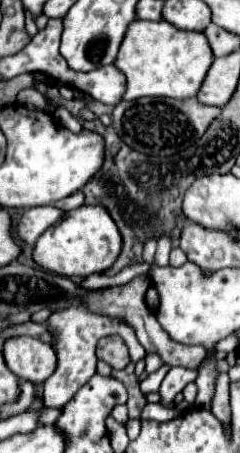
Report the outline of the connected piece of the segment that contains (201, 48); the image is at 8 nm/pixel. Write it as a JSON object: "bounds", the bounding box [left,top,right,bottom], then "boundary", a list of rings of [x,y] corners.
{"bounds":[116,20,214,100],"boundary":[[[136,20],[130,24],[116,66],[126,74],[128,88],[124,100],[136,100],[142,96],[158,96],[158,98],[194,98],[200,92],[200,86],[214,62],[212,48],[208,46],[208,38],[202,32],[186,32],[178,30],[166,20],[150,22]]]}

